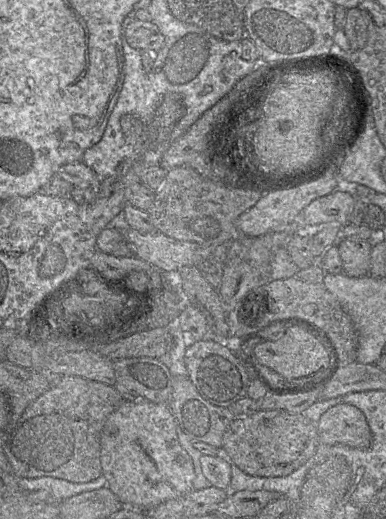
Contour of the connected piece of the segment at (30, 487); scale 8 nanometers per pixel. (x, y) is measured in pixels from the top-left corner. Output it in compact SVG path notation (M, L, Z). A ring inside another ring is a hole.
M103 474L86 483L73 483L54 477L22 478L18 484L23 492L45 490L50 493L52 501L62 502L83 492L107 487L107 479Z

